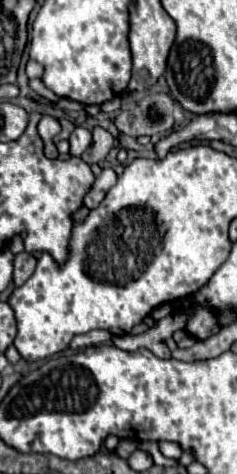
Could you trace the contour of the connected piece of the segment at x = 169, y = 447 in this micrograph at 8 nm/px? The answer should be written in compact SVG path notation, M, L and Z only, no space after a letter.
M158 442L158 446L160 446L160 452L166 456L166 458L180 458L182 456L182 448L180 448L180 444L176 444L176 442Z

